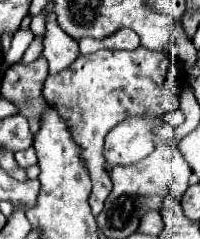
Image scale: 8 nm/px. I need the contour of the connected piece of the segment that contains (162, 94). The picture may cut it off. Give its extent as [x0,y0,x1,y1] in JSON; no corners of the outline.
[44,47,172,215]

